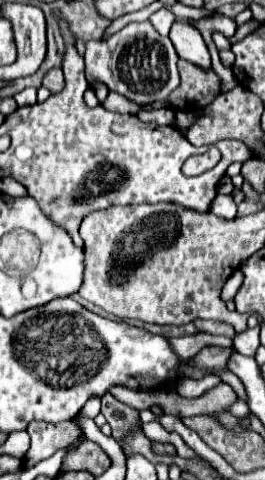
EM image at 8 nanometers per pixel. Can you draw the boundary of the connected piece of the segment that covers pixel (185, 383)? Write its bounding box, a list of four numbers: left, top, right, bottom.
[176,374,222,398]

